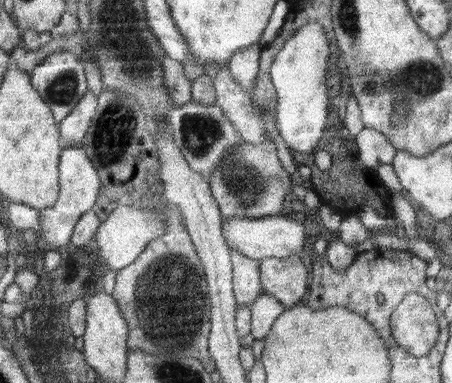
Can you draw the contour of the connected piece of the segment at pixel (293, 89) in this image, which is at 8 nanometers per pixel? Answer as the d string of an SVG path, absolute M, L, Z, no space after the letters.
M307 23L290 37L272 61L270 77L274 83L278 100L275 106L276 127L289 145L291 151L299 155L311 155L317 151L318 141L327 135L326 120L328 105L335 103L325 85L326 71L331 51L325 29L319 23Z

